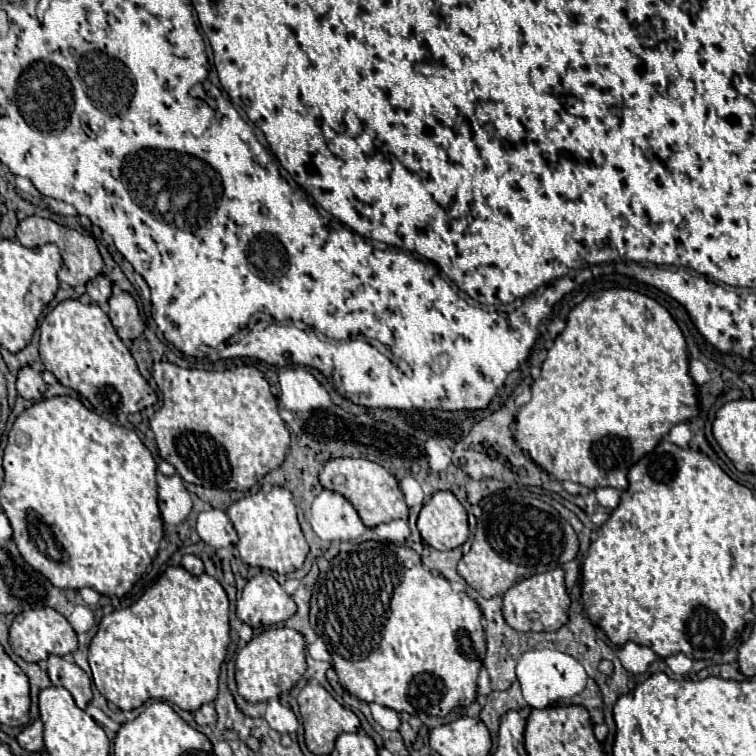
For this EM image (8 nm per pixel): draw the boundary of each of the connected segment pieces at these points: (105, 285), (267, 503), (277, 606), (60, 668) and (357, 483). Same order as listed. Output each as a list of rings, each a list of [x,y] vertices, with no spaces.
[[[99,274],[99,276],[93,278],[91,282],[87,282],[87,294],[91,296],[93,302],[103,304],[103,302],[107,302],[109,296],[111,296],[111,282],[109,282],[103,274]]]
[[[277,486],[269,494],[257,492],[247,498],[241,498],[227,508],[227,516],[237,530],[237,550],[245,564],[269,568],[279,576],[285,576],[303,566],[309,546],[297,522],[297,506],[293,494],[287,488]]]
[[[267,572],[253,576],[245,584],[241,600],[237,600],[237,618],[253,630],[285,622],[295,614],[295,610],[297,606],[293,598]]]
[[[51,654],[47,660],[47,674],[53,686],[67,688],[75,698],[75,704],[83,710],[87,708],[91,700],[91,678],[85,670],[81,670],[75,662],[67,662],[65,658]]]
[[[335,458],[335,460],[329,460],[329,462],[325,462],[323,472],[319,474],[319,482],[327,490],[343,494],[355,506],[363,524],[369,526],[369,528],[375,528],[375,526],[379,526],[383,522],[391,522],[391,520],[407,520],[409,508],[405,504],[399,482],[395,480],[395,476],[391,476],[377,462],[371,462],[371,460],[365,460],[365,458],[357,458],[357,460]]]

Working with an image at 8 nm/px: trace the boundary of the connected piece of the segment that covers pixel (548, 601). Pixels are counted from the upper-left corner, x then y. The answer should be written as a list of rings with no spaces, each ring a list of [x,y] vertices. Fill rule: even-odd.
[[[553,568],[543,574],[529,576],[511,586],[503,596],[503,616],[517,632],[557,632],[567,624],[569,596],[563,584],[563,568]]]

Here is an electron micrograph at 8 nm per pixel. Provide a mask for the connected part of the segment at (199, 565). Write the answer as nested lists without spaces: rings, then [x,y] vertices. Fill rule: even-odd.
[[[185,554],[185,556],[183,556],[183,560],[181,560],[181,566],[183,566],[189,574],[193,574],[193,576],[203,574],[203,562],[201,562],[201,558],[199,558],[199,556]]]

